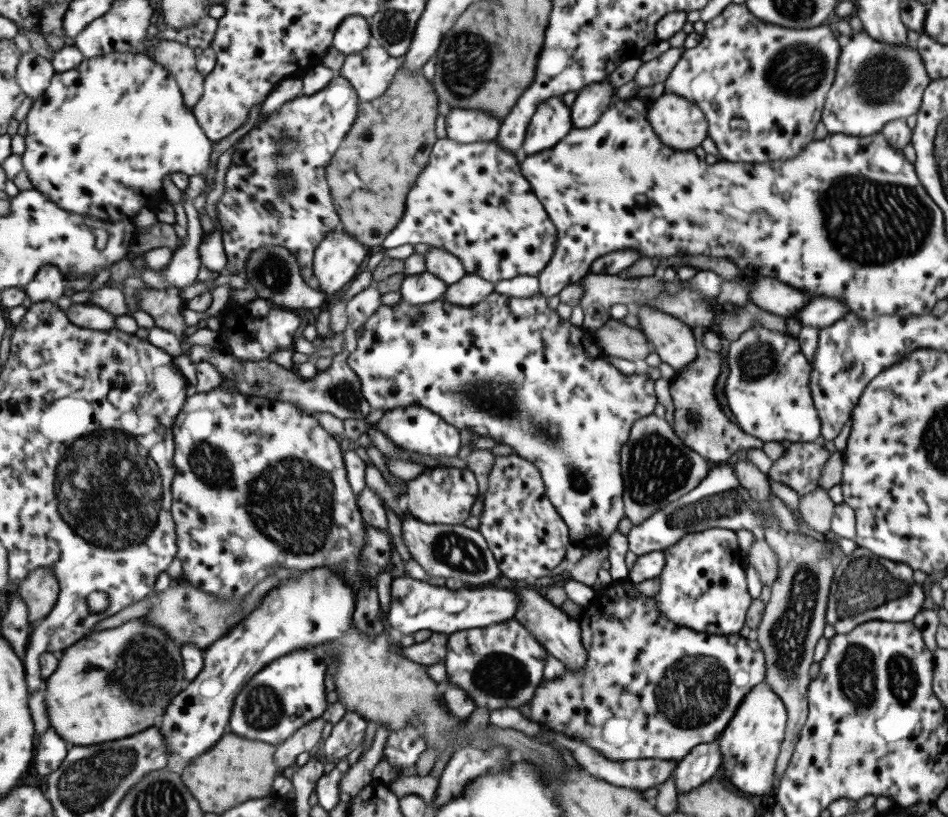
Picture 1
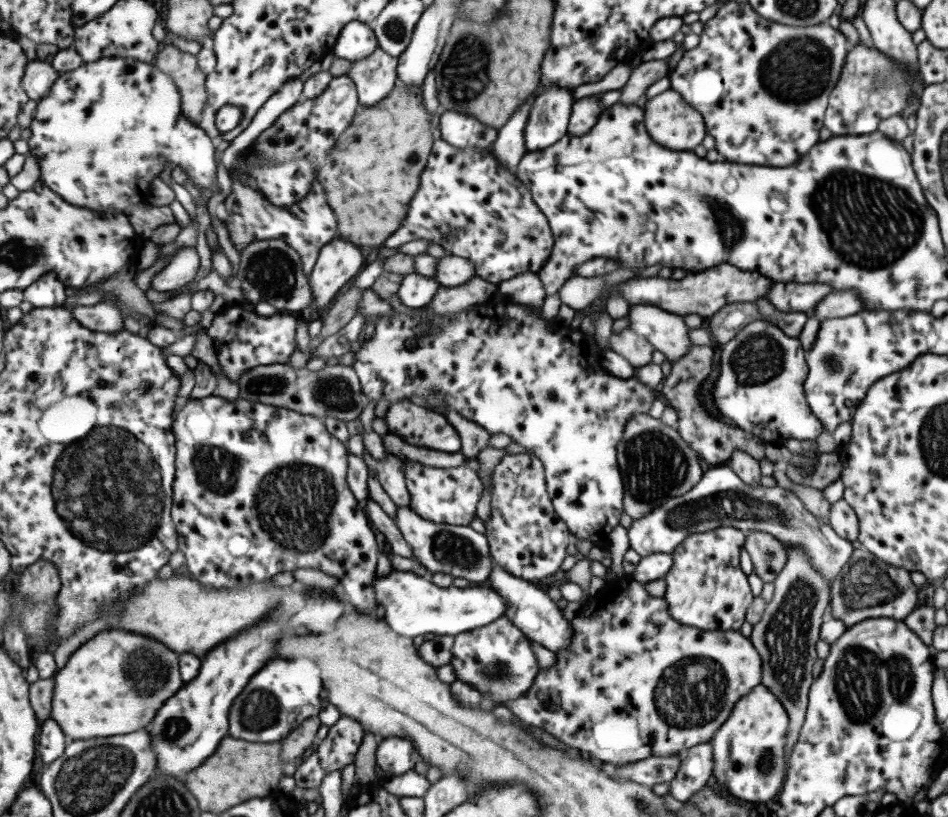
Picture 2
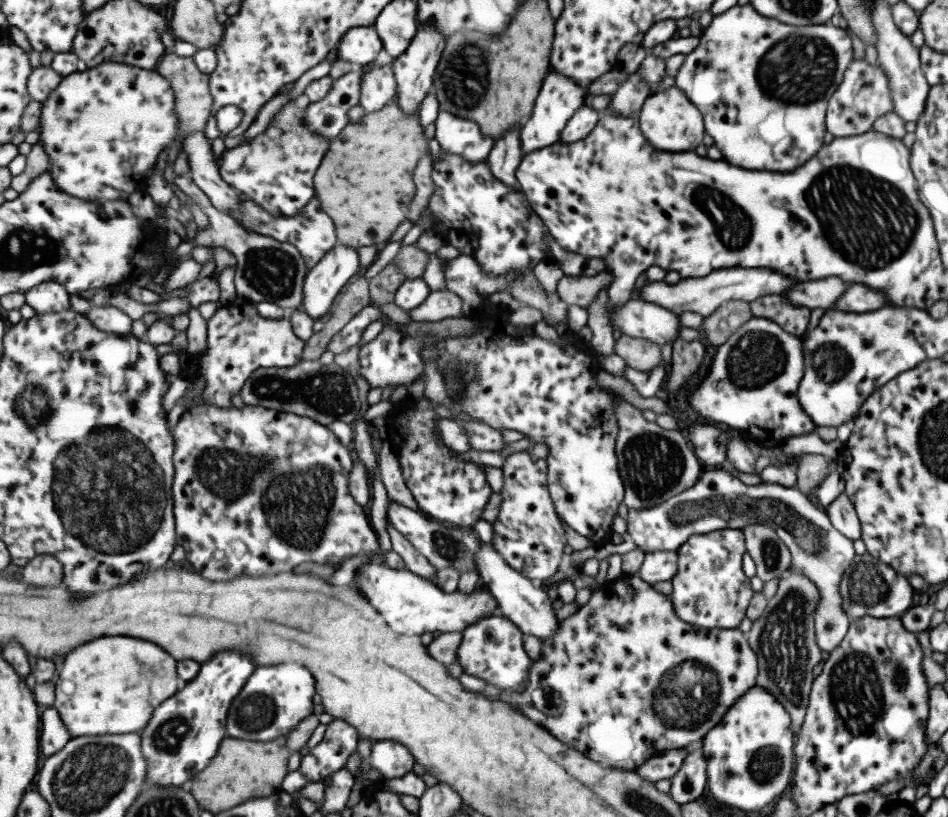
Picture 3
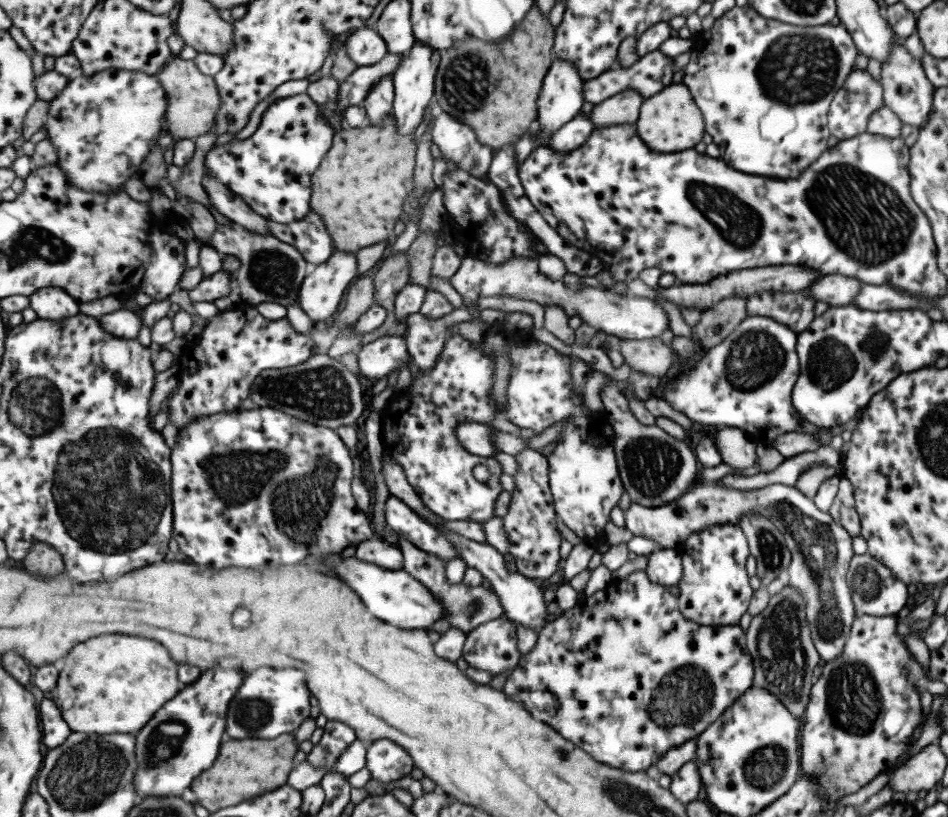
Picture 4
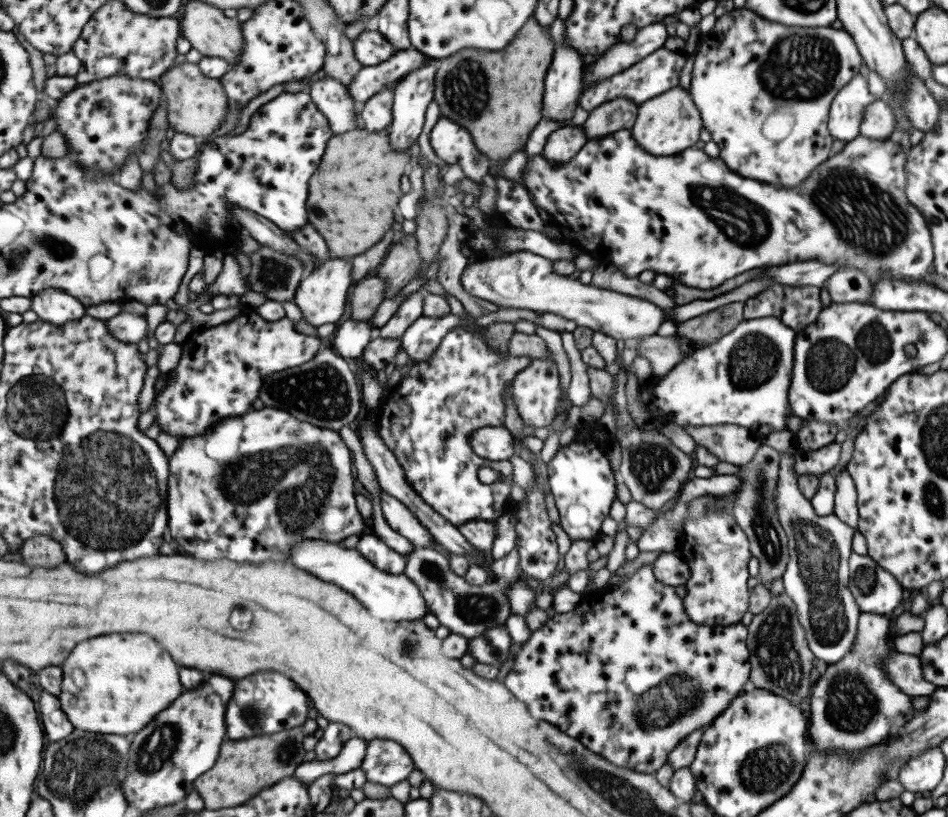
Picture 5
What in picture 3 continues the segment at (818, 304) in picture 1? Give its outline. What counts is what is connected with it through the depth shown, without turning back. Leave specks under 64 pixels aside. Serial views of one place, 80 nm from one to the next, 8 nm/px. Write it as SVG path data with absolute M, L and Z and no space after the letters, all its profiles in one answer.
M853 284L839 296L835 306L831 309L845 313L861 313L863 311L879 310L879 308L891 307L885 301L885 297L879 291L873 291L865 286Z

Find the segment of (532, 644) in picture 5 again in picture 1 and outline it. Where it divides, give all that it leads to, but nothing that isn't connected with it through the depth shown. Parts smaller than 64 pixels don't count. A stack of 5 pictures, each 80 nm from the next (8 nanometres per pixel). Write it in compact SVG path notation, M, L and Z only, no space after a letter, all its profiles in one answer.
M625 576L595 591L575 619L586 650L584 666L578 670L566 668L563 677L543 680L532 702L517 710L542 728L547 726L569 738L578 738L613 762L645 758L676 762L693 746L718 740L744 694L764 680L764 654L752 635L748 638L739 633L719 636L676 625L657 610L652 597L635 591L634 585Z

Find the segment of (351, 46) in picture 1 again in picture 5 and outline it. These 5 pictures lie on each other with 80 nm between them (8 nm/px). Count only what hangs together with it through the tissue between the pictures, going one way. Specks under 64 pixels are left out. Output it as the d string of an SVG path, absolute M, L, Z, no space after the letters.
M374 25L356 38L356 57L364 66L377 66L388 61L396 52L393 44Z

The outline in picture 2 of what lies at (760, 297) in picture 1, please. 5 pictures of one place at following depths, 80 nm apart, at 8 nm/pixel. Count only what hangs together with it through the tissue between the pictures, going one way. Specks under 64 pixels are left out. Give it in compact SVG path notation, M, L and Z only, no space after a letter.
M771 282L767 294L762 298L783 312L811 312L821 298L831 294L831 285L796 284Z

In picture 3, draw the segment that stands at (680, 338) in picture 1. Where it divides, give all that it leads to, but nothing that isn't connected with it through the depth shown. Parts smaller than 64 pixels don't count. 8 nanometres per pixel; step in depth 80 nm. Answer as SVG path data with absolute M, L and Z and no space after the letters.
M630 297L623 305L609 307L609 298L607 298L605 310L612 330L618 328L623 336L643 338L659 347L665 344L672 345L678 338L680 322L677 315L651 302Z

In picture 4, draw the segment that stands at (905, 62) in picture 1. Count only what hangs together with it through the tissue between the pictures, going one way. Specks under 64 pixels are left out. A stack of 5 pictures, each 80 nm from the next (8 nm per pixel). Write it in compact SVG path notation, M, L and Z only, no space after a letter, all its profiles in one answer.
M854 68L845 78L841 88L832 96L828 104L826 114L827 128L831 136L835 136L839 141L846 138L856 137L858 134L866 132L866 122L868 116L875 110L884 106L882 97L882 84L880 81L873 80L867 70Z

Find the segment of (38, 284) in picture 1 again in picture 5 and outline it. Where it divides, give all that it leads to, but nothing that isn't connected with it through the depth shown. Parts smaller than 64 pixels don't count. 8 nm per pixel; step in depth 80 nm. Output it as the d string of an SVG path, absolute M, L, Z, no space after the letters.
M60 289L43 290L32 298L32 310L43 322L62 325L77 322L87 316L87 308L81 300Z

